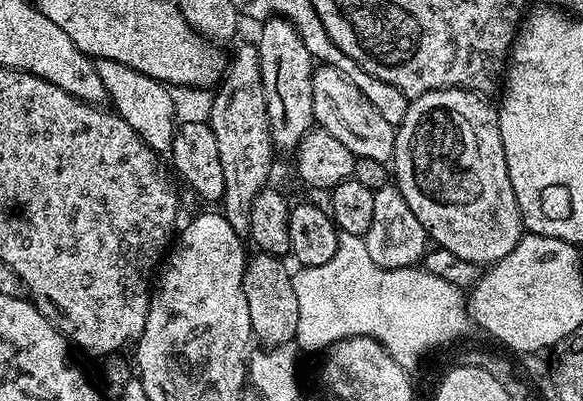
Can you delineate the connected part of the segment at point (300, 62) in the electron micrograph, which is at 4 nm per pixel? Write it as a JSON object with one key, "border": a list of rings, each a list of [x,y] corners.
{"border":[[[272,17],[262,20],[257,38],[259,48],[261,81],[264,82],[265,102],[268,105],[269,132],[272,134],[274,146],[281,152],[294,152],[298,147],[301,137],[316,126],[315,114],[313,113],[313,81],[311,77],[315,72],[316,64],[311,58],[309,49],[305,49],[305,41],[301,41],[301,33],[297,33],[288,19]]]}

